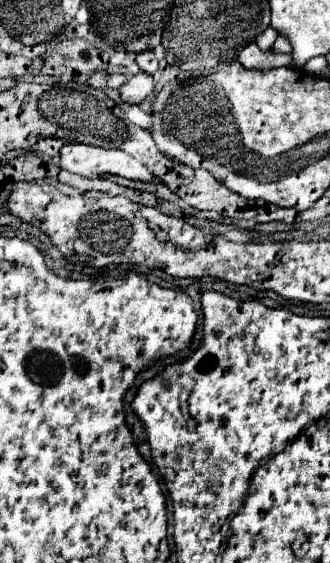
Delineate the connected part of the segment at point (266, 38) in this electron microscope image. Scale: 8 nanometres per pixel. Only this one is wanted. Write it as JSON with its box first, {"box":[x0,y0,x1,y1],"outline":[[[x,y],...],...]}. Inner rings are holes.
{"box":[254,28,276,50],"outline":[[[268,28],[268,30],[264,30],[264,32],[256,38],[254,44],[256,44],[260,50],[270,50],[272,44],[274,44],[274,40],[276,40],[276,30],[274,30],[274,28]]]}

